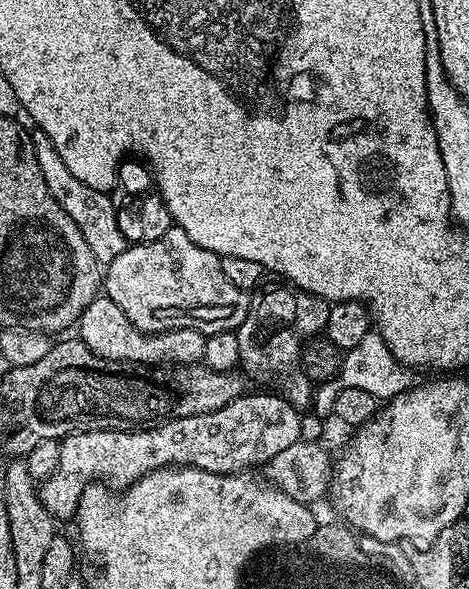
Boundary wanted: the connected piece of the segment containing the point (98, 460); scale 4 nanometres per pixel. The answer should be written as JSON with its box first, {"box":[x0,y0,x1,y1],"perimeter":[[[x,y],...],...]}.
{"box":[39,393,302,521],"perimeter":[[[246,393],[238,397],[235,401],[231,401],[227,405],[223,405],[221,409],[215,409],[211,413],[199,413],[191,417],[179,417],[178,419],[166,419],[164,423],[157,424],[156,427],[142,427],[139,431],[75,431],[71,435],[65,436],[60,440],[57,451],[57,468],[49,475],[49,480],[45,484],[41,483],[39,487],[41,503],[53,516],[54,520],[61,521],[74,514],[76,505],[81,499],[83,489],[89,486],[94,481],[104,481],[110,488],[124,489],[130,483],[134,483],[136,479],[142,479],[147,473],[158,471],[160,467],[171,467],[180,465],[183,467],[202,467],[204,471],[211,473],[219,473],[220,475],[232,475],[234,473],[244,472],[246,469],[257,469],[262,465],[269,463],[271,457],[276,457],[278,453],[283,453],[283,449],[289,448],[290,445],[295,445],[301,438],[301,417],[302,412],[298,408],[289,404],[288,399],[282,397],[280,394],[273,393],[274,395],[252,395]]]}

